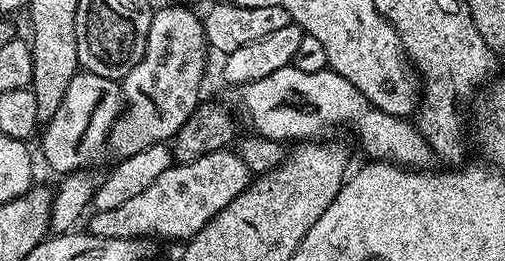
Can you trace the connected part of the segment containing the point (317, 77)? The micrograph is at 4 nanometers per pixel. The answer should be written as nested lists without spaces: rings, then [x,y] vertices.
[[[292,63],[263,79],[248,82],[238,93],[239,105],[258,136],[280,143],[319,139],[330,134],[327,132],[334,125],[343,123],[351,125],[352,131],[359,136],[368,158],[386,159],[417,169],[427,169],[433,160],[430,145],[410,120],[376,109],[349,79],[337,75],[329,67],[321,71],[301,71]]]

